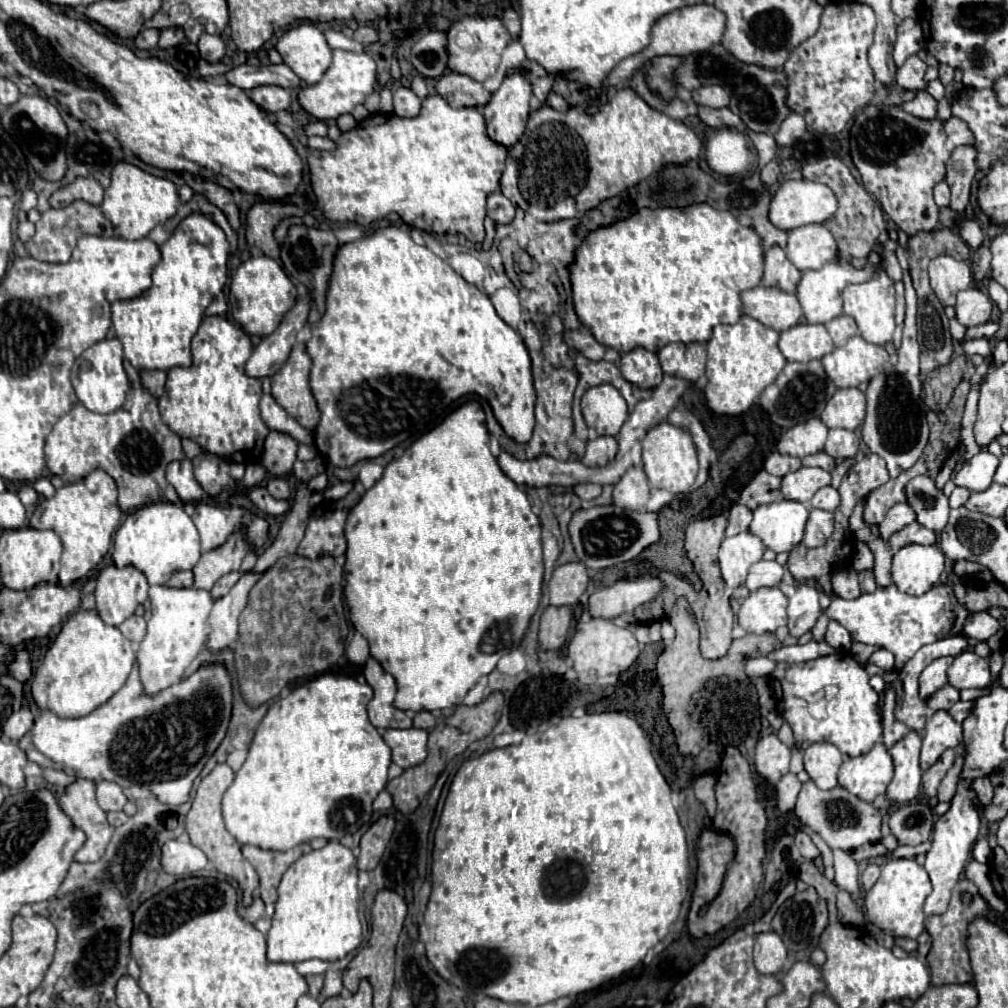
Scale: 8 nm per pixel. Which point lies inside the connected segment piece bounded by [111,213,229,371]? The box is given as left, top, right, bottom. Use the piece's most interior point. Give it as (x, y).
(156, 329)

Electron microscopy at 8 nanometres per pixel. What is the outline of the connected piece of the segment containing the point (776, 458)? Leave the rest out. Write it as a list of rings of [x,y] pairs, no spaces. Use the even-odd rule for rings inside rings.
[[[773,451],[767,459],[765,459],[765,471],[771,473],[771,475],[777,475],[777,477],[783,477],[791,471],[797,471],[801,467],[801,459],[799,457],[793,457],[793,455],[783,455],[779,451]]]

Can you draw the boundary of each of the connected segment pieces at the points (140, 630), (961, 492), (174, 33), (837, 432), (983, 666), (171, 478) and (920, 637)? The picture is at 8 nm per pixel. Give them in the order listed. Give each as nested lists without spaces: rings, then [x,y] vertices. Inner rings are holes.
[[[133,615],[129,617],[127,621],[123,621],[119,625],[119,631],[133,643],[139,643],[143,637],[145,637],[145,619],[139,617],[139,615]]]
[[[955,487],[955,491],[953,491],[951,497],[949,497],[949,505],[951,505],[951,507],[961,507],[961,505],[965,505],[965,501],[969,499],[969,495],[971,495],[969,489]]]
[[[171,27],[171,29],[163,29],[159,35],[159,47],[161,49],[169,49],[179,45],[183,39],[183,31],[179,27]]]
[[[829,429],[829,437],[825,443],[825,453],[835,459],[855,457],[859,449],[859,437],[847,429]]]
[[[963,651],[955,657],[953,665],[947,669],[949,685],[955,689],[975,689],[975,687],[987,687],[991,683],[989,673],[989,661],[975,655],[973,651]]]
[[[173,461],[167,467],[167,481],[175,487],[177,495],[185,501],[185,503],[195,503],[195,501],[203,501],[209,495],[203,491],[203,487],[199,487],[199,483],[195,483],[193,477],[193,467],[191,461]]]
[[[943,583],[935,585],[921,597],[905,595],[895,585],[877,587],[877,591],[863,593],[861,597],[851,601],[835,595],[825,613],[829,619],[835,619],[843,627],[847,627],[847,631],[851,631],[853,641],[891,651],[895,655],[895,671],[901,671],[903,665],[923,645],[943,639],[951,633],[961,633],[965,619],[971,615],[971,611],[957,601],[953,589]]]

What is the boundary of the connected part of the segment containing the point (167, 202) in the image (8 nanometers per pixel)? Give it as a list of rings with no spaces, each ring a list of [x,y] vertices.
[[[125,161],[117,163],[111,173],[111,185],[105,191],[105,199],[101,203],[103,215],[113,223],[115,235],[123,239],[143,239],[157,225],[169,221],[179,207],[179,195],[175,185],[169,179],[161,179],[141,171],[135,165]]]

